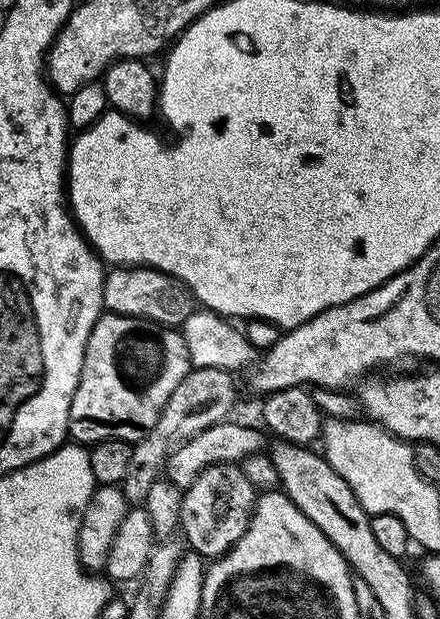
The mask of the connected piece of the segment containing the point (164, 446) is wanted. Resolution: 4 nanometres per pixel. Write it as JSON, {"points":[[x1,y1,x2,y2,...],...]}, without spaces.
{"points":[[194,368,183,378,182,383,174,388,174,393,167,401,158,423,147,436,132,447,130,469,126,474,126,480,120,485,129,505,138,506,144,502,151,484,159,481,172,450,186,439,202,433,218,422,225,421,231,415,229,412,236,400,236,384,233,378,235,377,226,370]]}

